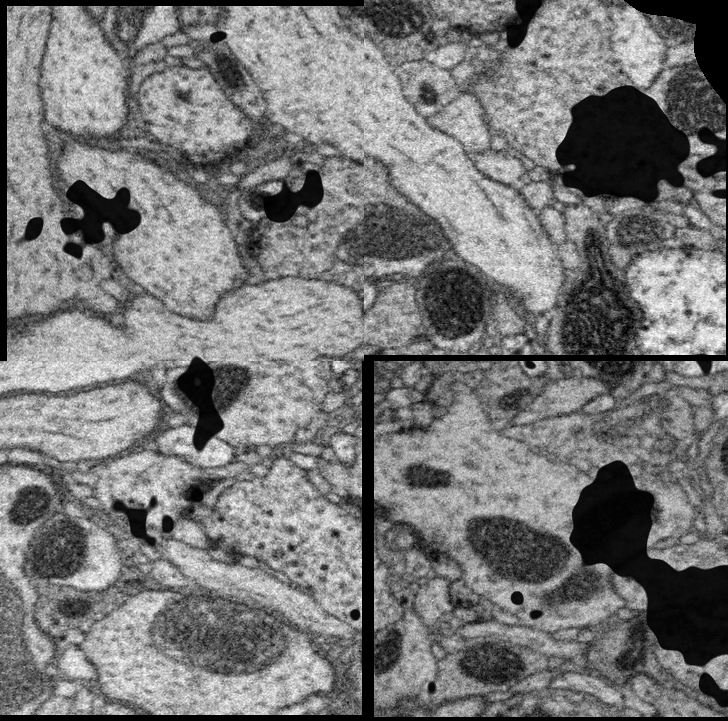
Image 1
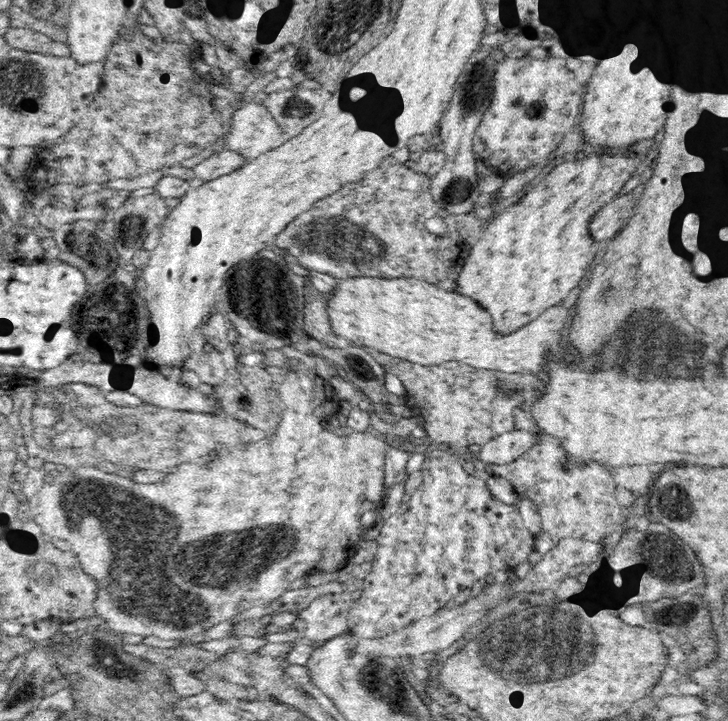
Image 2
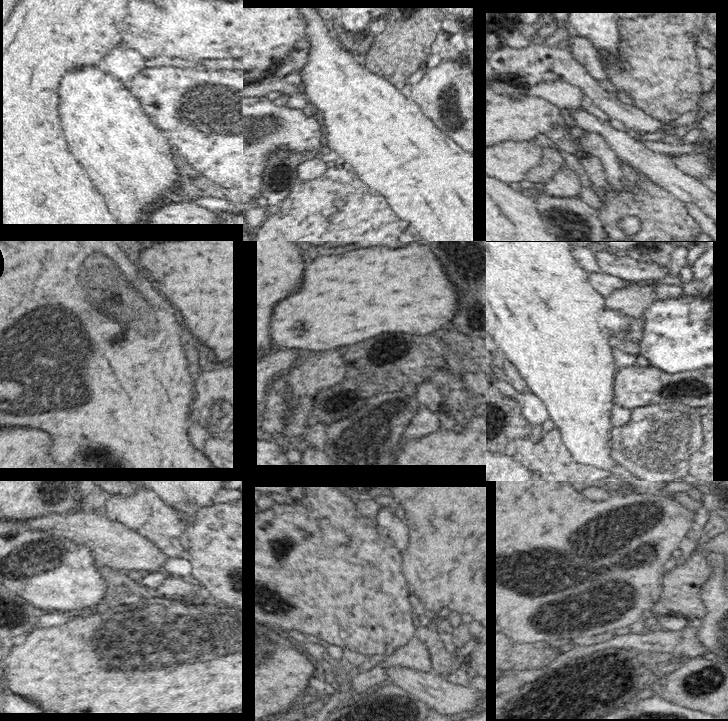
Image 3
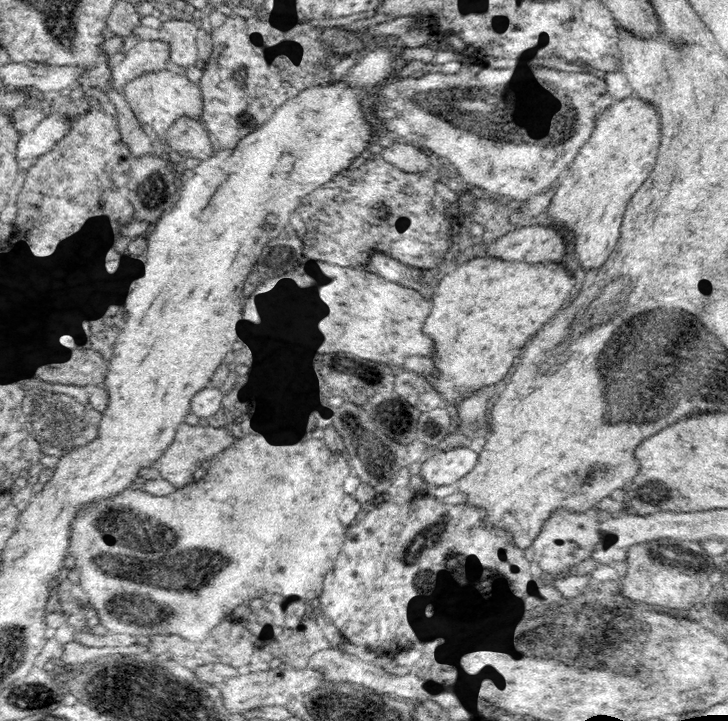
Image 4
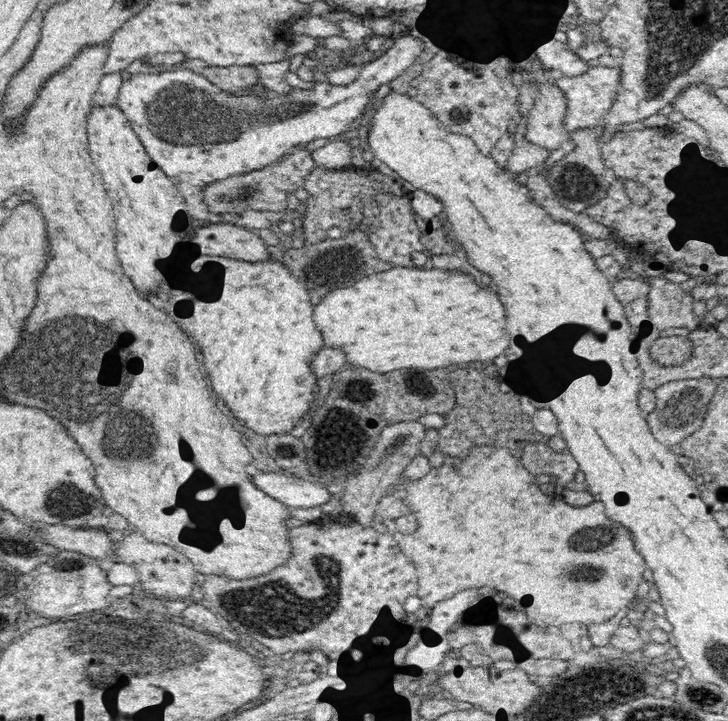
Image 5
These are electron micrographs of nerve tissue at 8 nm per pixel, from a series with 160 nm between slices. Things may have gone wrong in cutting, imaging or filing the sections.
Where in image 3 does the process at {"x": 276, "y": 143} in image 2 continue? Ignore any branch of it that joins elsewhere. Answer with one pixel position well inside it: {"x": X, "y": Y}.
{"x": 504, "y": 120}

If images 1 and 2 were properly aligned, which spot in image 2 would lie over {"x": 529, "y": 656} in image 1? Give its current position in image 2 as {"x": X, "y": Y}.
{"x": 206, "y": 658}

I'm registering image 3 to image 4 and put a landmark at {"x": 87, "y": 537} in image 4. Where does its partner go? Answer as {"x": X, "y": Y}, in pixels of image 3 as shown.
{"x": 657, "y": 542}

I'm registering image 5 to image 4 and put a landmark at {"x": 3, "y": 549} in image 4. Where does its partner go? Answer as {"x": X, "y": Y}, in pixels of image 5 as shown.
{"x": 717, "y": 547}

